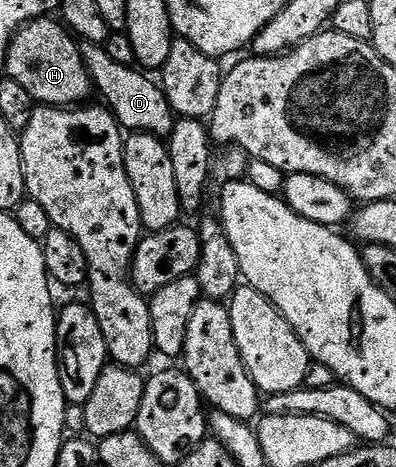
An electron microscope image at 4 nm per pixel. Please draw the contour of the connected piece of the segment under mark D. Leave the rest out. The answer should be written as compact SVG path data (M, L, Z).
M82 42L80 49L89 80L93 83L96 94L98 96L101 94L106 99L104 102L108 110L113 112L113 116L117 118L117 124L122 129L129 133L146 131L162 137L168 137L172 133L175 114L171 104L168 103L162 84L156 78L148 79L145 76L148 74L136 66L128 67L111 61L111 57L107 57L104 46Z

